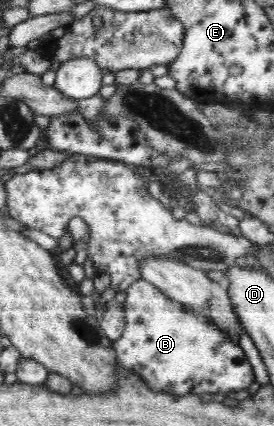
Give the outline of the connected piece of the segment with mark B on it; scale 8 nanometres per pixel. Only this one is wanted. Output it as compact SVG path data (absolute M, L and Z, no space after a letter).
M144 278L131 283L125 292L124 331L113 348L120 366L139 375L149 389L170 395L213 395L255 387L254 371L242 347L234 345L208 316L188 311Z

